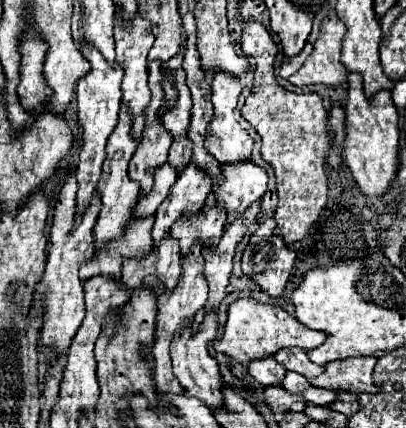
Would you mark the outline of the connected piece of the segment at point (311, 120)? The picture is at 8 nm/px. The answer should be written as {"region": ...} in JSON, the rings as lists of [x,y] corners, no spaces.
{"region":[[[247,22],[243,26],[241,46],[243,54],[255,60],[253,90],[247,96],[241,114],[259,132],[263,140],[261,156],[275,170],[279,194],[279,204],[275,210],[275,232],[289,246],[309,236],[309,230],[319,220],[321,210],[327,204],[325,160],[331,150],[333,132],[327,128],[327,110],[323,108],[319,94],[293,94],[277,84],[273,74],[277,46],[263,24]]]}

